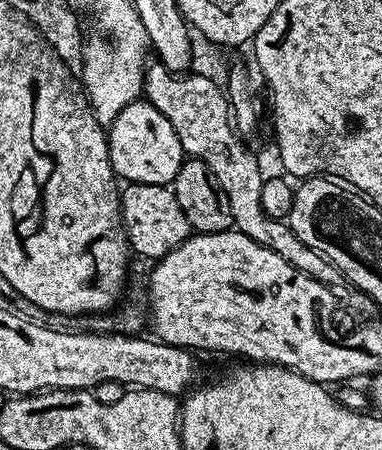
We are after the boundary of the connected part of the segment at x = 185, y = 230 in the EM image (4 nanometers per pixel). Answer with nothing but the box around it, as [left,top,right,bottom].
[120,182,192,261]

